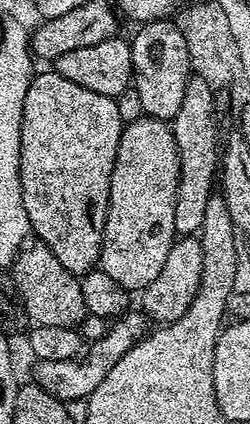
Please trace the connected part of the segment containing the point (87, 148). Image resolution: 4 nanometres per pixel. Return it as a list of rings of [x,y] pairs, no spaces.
[[[53,69],[40,70],[34,76],[29,85],[29,93],[25,93],[25,101],[21,109],[21,197],[25,205],[25,213],[29,213],[30,230],[35,230],[34,238],[44,243],[51,250],[53,257],[65,265],[76,277],[82,277],[92,270],[99,262],[99,250],[103,244],[103,230],[107,220],[107,206],[109,205],[109,185],[113,177],[113,165],[117,157],[117,145],[121,141],[121,133],[124,123],[121,121],[121,113],[117,113],[115,99],[110,95],[93,93],[93,89],[85,89],[81,85],[73,85],[65,77],[61,77]]]

